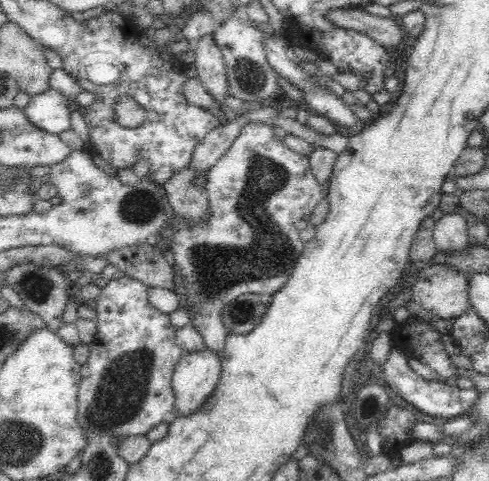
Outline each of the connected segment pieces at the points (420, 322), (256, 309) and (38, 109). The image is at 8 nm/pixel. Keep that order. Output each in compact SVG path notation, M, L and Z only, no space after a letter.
M420 317L412 323L395 321L394 328L389 333L393 346L400 349L406 356L413 356L436 370L441 381L454 381L458 376L458 367L450 360L446 352L442 334L427 321Z
M247 293L229 302L223 310L222 319L229 333L246 334L256 326L267 310L266 297Z
M48 88L31 96L30 102L23 109L26 118L34 126L59 135L63 130L70 129L72 104L73 100L64 93Z

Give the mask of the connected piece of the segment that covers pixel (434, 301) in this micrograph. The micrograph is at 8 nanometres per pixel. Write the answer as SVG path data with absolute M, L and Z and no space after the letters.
M436 263L427 266L421 270L418 279L412 284L412 299L418 306L430 310L438 318L454 320L471 307L469 301L469 279L471 277L472 274L463 273L447 264Z

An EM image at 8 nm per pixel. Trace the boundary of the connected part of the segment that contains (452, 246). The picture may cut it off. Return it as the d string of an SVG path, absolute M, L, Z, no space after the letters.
M457 212L444 214L436 221L433 239L437 250L460 252L466 244L469 244L467 225L463 214Z

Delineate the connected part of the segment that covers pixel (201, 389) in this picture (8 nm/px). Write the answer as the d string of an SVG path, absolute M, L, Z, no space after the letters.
M204 344L204 348L194 348L183 352L178 360L178 364L174 369L173 374L173 391L175 394L175 403L170 412L170 417L188 416L190 412L197 412L198 408L202 406L202 402L210 396L210 392L214 392L214 388L218 384L218 378L221 374L221 360L217 350L208 348Z

